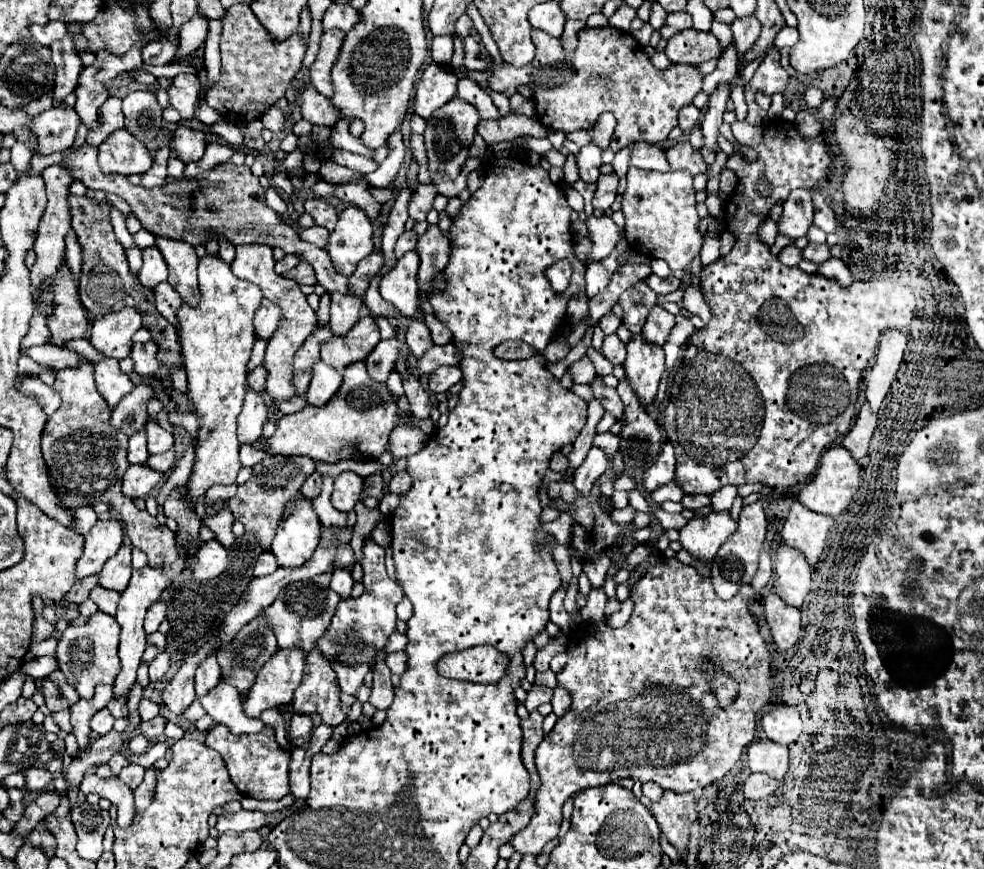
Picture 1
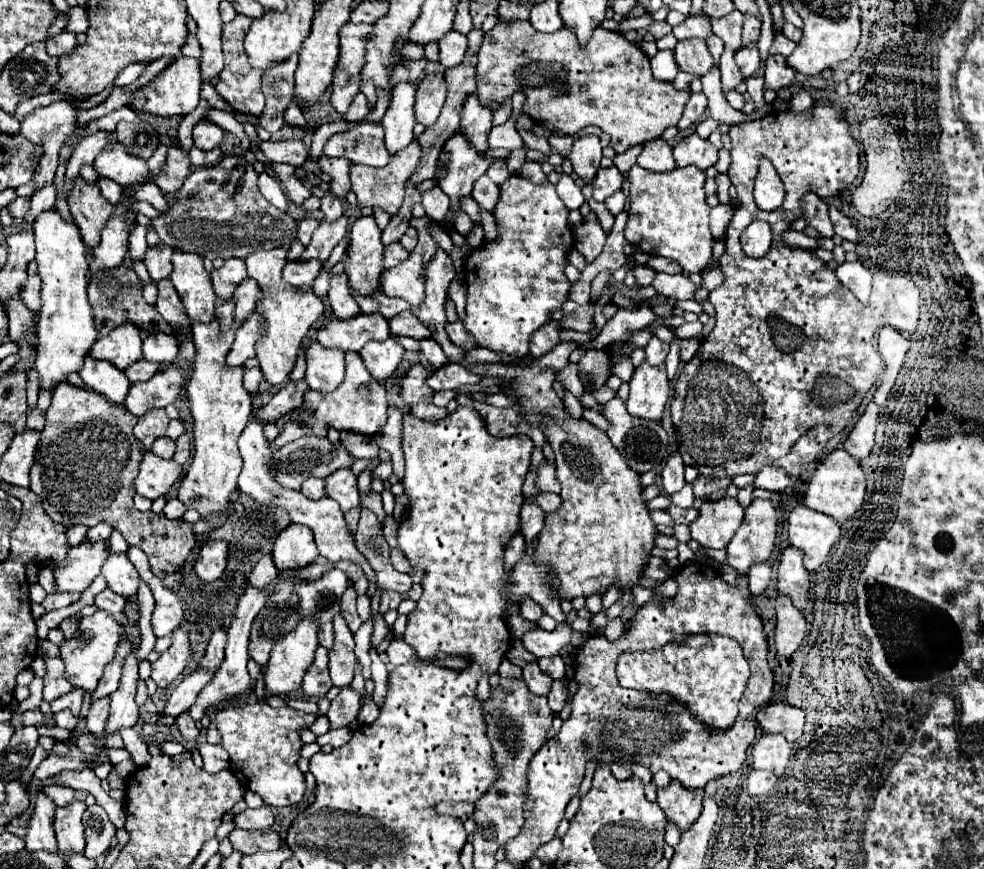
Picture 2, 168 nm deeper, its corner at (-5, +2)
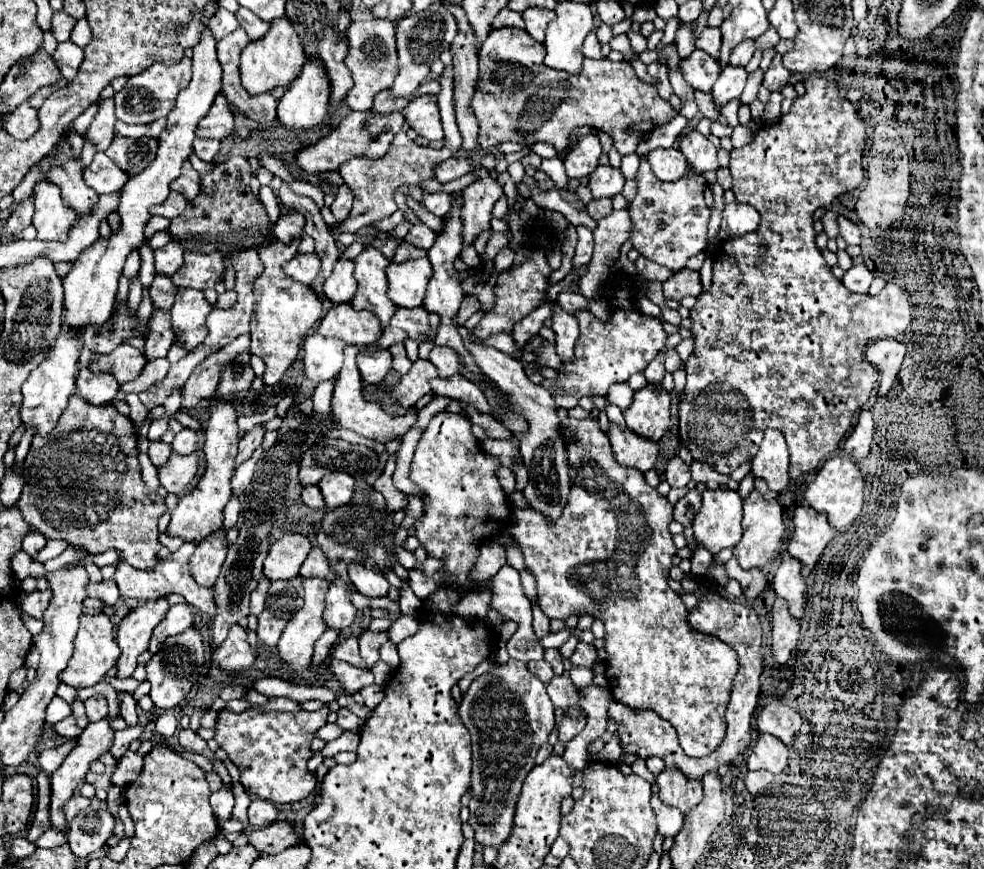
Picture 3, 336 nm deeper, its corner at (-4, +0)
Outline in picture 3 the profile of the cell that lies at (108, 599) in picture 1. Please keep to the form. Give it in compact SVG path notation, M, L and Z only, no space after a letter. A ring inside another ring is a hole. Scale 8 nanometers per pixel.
M111 577L111 579L101 581L101 583L89 583L87 595L89 595L89 597L99 597L99 599L107 601L109 605L113 605L113 603L119 599L119 589L117 589L115 579Z

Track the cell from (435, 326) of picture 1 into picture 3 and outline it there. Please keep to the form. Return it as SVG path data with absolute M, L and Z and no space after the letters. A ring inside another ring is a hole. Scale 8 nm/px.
M463 325L459 327L459 333L465 341L465 347L473 353L479 369L487 377L491 377L497 383L497 387L505 393L505 397L511 405L509 411L527 421L529 429L523 433L515 433L515 437L519 439L519 451L521 451L523 463L529 471L529 485L523 489L523 497L531 509L545 515L545 519L549 519L549 523L555 523L561 517L561 511L565 509L571 479L569 479L567 445L565 445L565 437L561 435L561 429L559 429L557 405L555 405L551 393L547 389L543 389L541 385L531 383L527 379L521 363L517 359L513 359L511 355L505 355L493 347L483 347L483 345L471 343L469 331Z

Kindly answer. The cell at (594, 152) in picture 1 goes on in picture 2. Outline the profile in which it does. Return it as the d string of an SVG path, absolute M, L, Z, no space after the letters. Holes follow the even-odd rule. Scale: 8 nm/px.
M594 135L580 137L574 141L570 161L574 167L574 173L586 181L594 179L594 173L600 169L600 159L602 159L602 145L600 139Z

